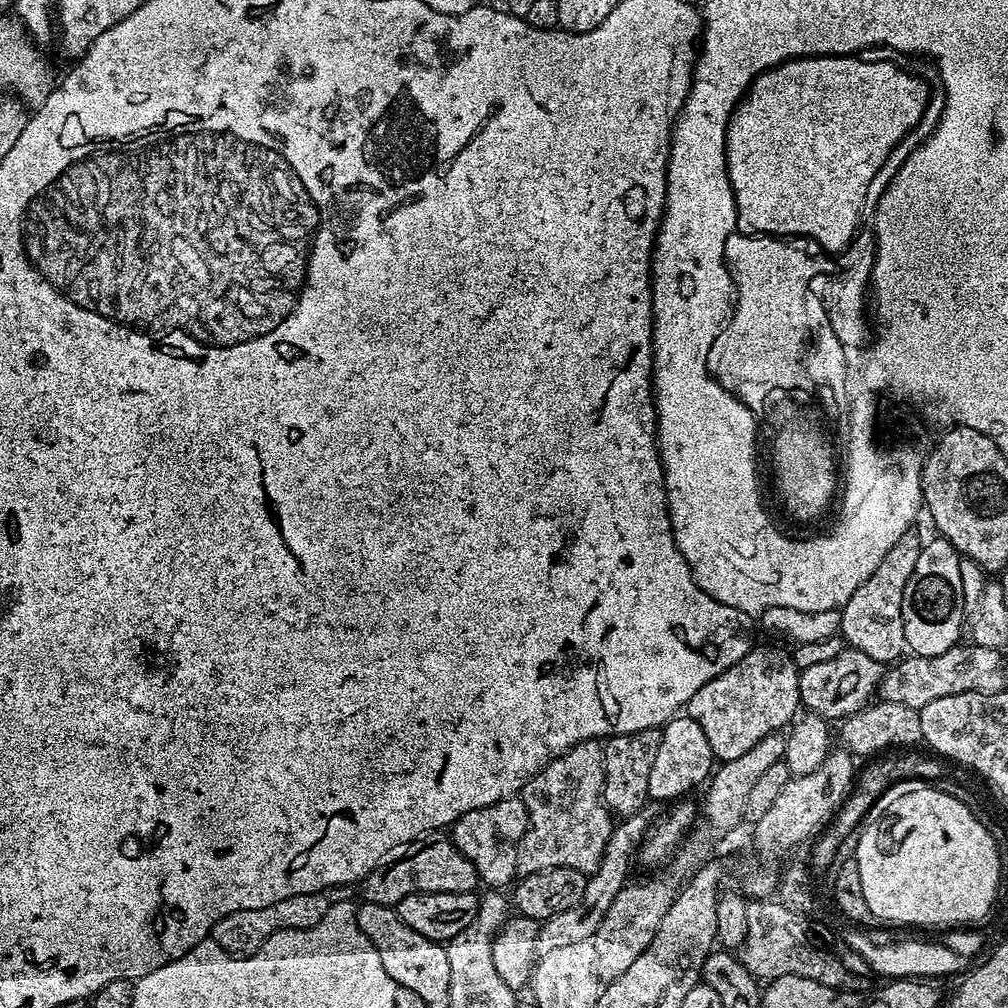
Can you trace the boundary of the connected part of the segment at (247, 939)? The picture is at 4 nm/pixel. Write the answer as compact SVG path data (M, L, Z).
M324 892L310 894L294 894L294 898L282 898L282 902L274 902L274 906L262 906L258 910L238 910L226 918L222 918L212 927L211 943L217 944L227 956L252 956L270 938L270 934L282 930L310 930L310 926L318 926L322 918L326 918L326 910L330 906Z

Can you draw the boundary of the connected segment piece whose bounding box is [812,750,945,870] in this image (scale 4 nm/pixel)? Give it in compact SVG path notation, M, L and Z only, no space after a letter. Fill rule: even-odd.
M889 750L883 754L877 755L875 758L869 759L867 763L865 763L868 765L866 765L865 768L861 767L859 769L858 775L855 777L854 783L850 791L847 793L844 803L841 804L838 809L838 814L833 815L831 819L829 819L824 831L815 837L814 843L812 844L816 844L812 848L812 864L814 867L818 868L817 870L831 869L833 861L835 861L838 856L836 851L843 846L844 839L846 839L848 835L850 835L849 837L853 835L854 828L851 828L851 826L848 824L854 823L853 825L855 825L857 821L865 816L874 801L877 800L877 798L879 798L884 791L887 790L887 788L893 788L893 786L895 786L895 784L899 784L901 780L914 780L917 782L939 781L936 779L943 774L943 766L945 767L945 765L941 763L941 761L937 759L935 755L927 754L928 756L923 756L922 753L916 751L920 750Z

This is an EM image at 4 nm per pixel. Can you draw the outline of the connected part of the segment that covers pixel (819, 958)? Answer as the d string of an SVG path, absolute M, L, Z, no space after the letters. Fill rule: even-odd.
M757 899L748 904L742 963L760 982L771 982L783 976L801 976L810 978L827 988L835 988L841 994L864 994L860 992L866 991L868 987L870 987L869 989L873 987L871 980L873 977L870 975L867 962L856 952L851 951L837 937L835 940L826 928L823 923L815 923L798 914L792 914L789 910L784 910L775 899Z

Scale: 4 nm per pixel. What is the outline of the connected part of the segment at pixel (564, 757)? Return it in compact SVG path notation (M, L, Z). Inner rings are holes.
M584 740L553 758L533 780L524 783L522 799L528 815L528 829L520 843L517 869L524 874L547 868L569 868L585 874L595 872L614 829L613 813L604 802L604 749L601 741Z

